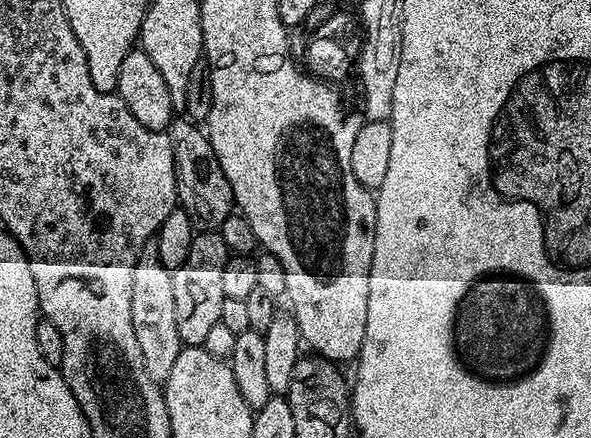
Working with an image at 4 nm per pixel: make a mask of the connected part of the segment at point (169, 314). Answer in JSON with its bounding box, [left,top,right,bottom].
[130,240,182,383]

